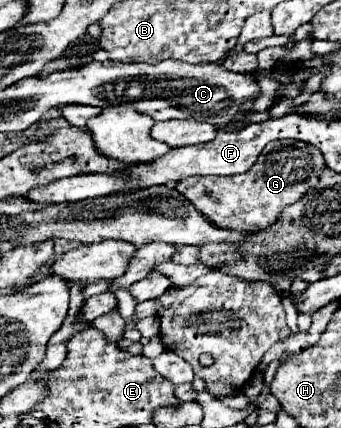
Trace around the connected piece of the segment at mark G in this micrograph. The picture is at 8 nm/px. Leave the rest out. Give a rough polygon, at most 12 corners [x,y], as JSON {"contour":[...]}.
{"contour":[[272,142],[238,176],[178,182],[218,228],[264,230],[318,182],[312,144]]}

